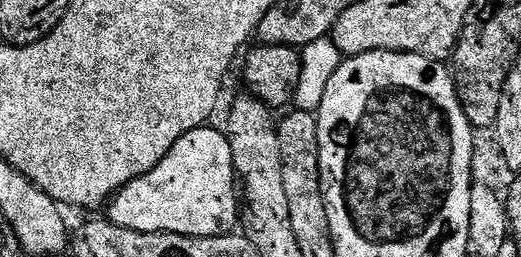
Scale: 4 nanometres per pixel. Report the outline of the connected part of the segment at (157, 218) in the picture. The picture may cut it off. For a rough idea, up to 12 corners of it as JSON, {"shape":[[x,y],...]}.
{"shape":[[195,128],[106,205],[112,224],[222,236],[241,215],[232,141]]}

